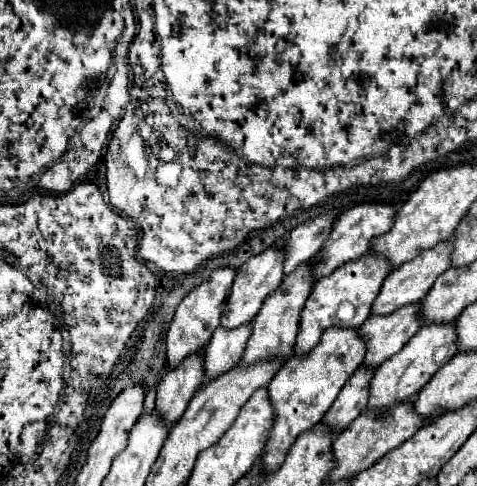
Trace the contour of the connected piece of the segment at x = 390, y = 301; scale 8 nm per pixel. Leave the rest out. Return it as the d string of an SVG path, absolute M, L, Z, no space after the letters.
M443 241L443 243L439 243L437 247L433 247L433 249L429 249L429 251L423 251L417 259L413 259L413 261L409 261L409 263L397 267L397 271L391 271L391 273L385 277L377 299L375 299L373 305L371 305L371 315L391 315L393 311L397 311L397 309L401 309L401 307L405 307L405 305L413 305L413 303L421 301L421 299L427 295L429 287L433 287L435 279L437 279L443 271L449 269L449 251L451 251L449 243Z

